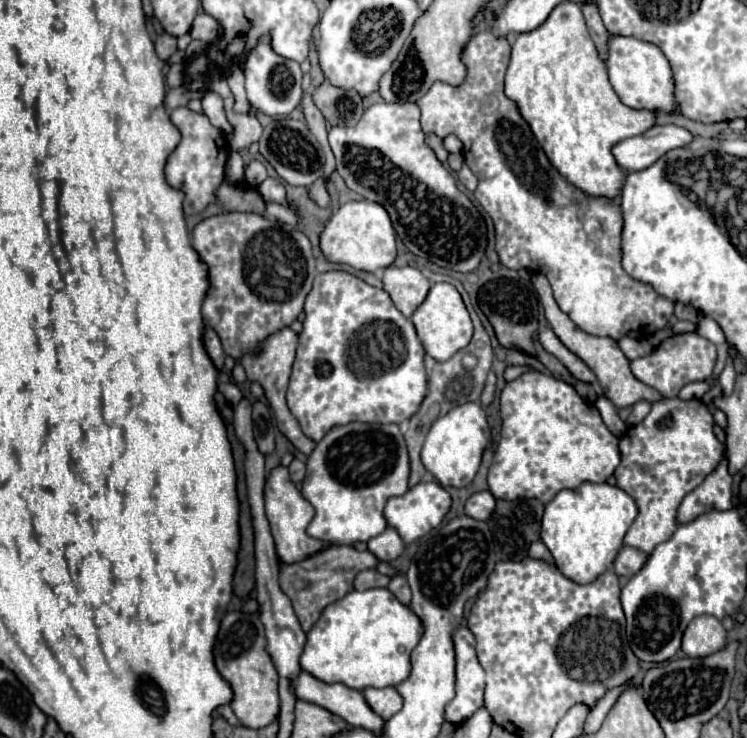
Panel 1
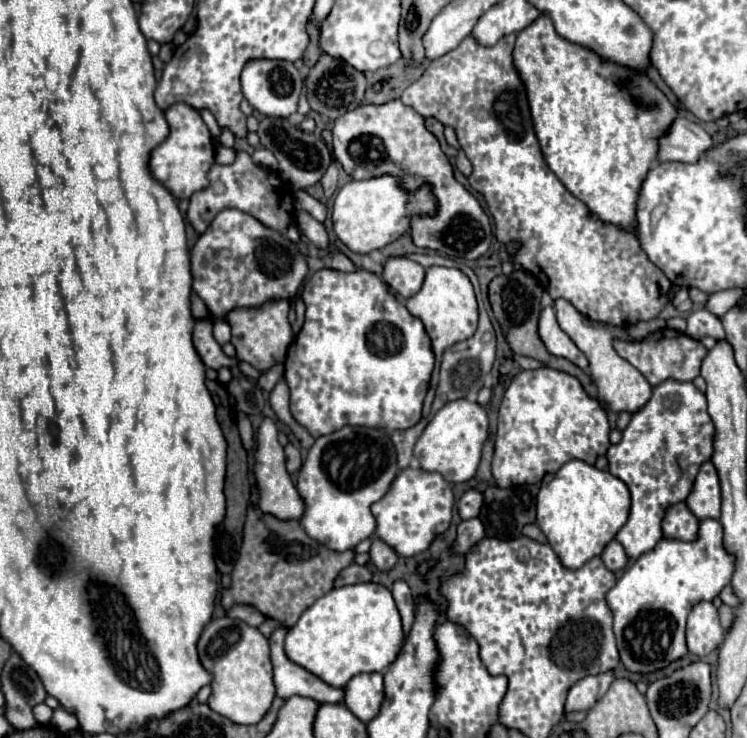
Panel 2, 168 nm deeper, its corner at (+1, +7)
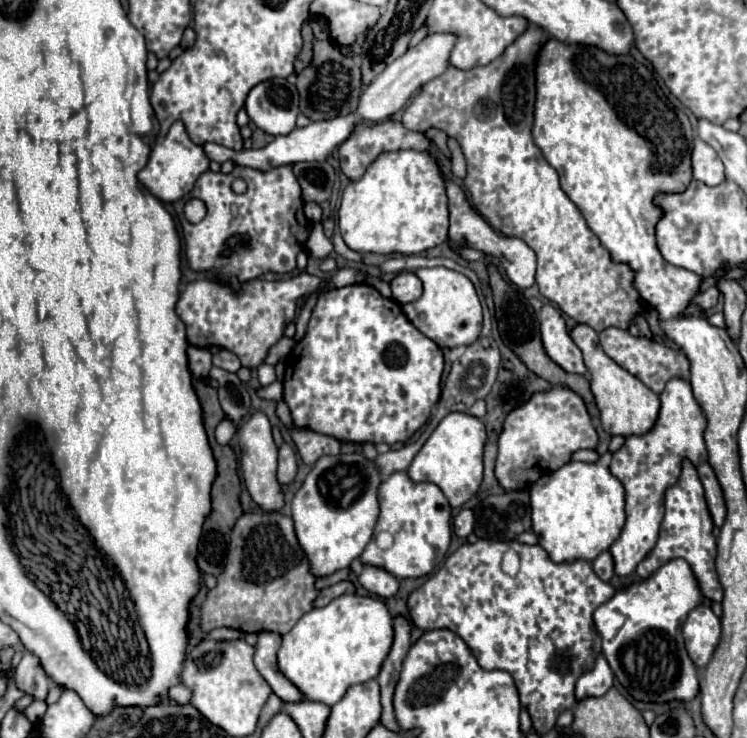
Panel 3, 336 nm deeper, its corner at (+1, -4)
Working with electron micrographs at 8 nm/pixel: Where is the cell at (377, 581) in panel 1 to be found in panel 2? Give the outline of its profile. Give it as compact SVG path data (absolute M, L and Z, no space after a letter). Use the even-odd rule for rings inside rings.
M351 564L339 572L339 576L335 580L335 588L347 586L347 584L357 584L357 582L371 582L371 570L367 566Z

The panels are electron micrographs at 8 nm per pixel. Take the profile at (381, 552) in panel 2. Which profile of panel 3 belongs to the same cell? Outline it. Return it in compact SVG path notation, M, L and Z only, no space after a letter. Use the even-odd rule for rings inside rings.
M365 565L363 573L359 575L359 583L369 591L379 597L393 597L399 589L399 579L387 573L381 567L375 565Z

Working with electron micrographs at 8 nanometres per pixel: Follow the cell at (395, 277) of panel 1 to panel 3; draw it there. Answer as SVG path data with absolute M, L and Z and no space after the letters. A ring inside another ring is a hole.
M405 271L391 279L391 291L393 291L393 299L405 305L405 303L413 303L421 297L423 285L415 273Z

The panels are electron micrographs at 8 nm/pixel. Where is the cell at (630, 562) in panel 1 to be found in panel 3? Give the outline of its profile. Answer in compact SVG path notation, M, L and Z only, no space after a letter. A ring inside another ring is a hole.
M603 551L603 553L593 561L593 569L595 569L595 573L597 573L601 579L609 581L609 579L615 575L615 565L613 565L611 553L609 553L609 551Z

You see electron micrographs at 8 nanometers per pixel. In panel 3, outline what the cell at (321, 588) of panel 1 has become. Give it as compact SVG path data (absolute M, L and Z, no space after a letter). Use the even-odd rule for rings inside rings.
M243 513L231 533L225 571L217 577L217 587L207 593L207 601L203 603L203 629L211 631L215 627L231 627L245 633L273 631L285 635L305 613L315 609L313 601L319 595L315 581L317 577L309 569L309 559L295 537L291 517L283 513Z

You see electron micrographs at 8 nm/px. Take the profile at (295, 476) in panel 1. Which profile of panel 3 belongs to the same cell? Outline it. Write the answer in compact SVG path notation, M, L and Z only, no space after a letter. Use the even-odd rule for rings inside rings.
M283 443L279 447L279 469L277 469L277 479L281 485L287 485L295 479L297 473L297 459L295 459L295 451Z

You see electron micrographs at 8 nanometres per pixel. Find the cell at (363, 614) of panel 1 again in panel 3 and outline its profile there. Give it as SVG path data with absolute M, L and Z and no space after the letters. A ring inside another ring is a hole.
M341 595L321 609L305 613L297 625L283 635L281 649L277 653L277 663L281 673L301 689L309 701L319 701L325 705L335 705L347 691L347 687L375 679L381 665L393 645L393 619L387 605L381 599L369 595Z

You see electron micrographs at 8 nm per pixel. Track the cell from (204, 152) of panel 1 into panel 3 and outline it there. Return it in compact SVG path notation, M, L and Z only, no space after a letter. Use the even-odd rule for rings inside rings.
M181 121L173 123L169 133L155 143L153 151L151 151L151 157L149 157L149 163L145 165L145 169L139 173L139 181L161 201L165 203L173 203L173 201L179 201L183 199L185 195L189 195L189 191L193 189L195 181L199 179L201 173L205 173L209 169L209 159L203 151L201 145L195 145L187 131L185 131L185 125Z

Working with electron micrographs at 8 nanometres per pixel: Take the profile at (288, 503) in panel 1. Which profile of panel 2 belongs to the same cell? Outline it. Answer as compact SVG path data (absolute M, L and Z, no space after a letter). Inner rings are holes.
M263 418L255 432L255 464L253 464L253 476L255 476L255 486L259 492L259 508L263 512L269 512L281 520L299 520L303 514L303 500L299 492L295 490L287 470L285 470L285 454L283 446L277 442L277 428L271 418Z

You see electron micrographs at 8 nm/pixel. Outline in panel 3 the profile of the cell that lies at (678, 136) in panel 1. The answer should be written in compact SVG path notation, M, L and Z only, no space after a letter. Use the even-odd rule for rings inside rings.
M699 137L693 139L691 169L693 169L693 179L705 185L717 185L725 179L723 163L717 159L717 153Z

